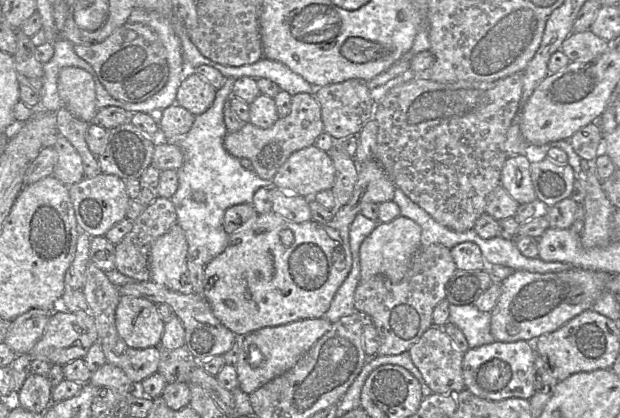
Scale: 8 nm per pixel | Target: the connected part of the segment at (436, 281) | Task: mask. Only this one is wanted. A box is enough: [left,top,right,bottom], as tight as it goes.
[354,244,457,356]

